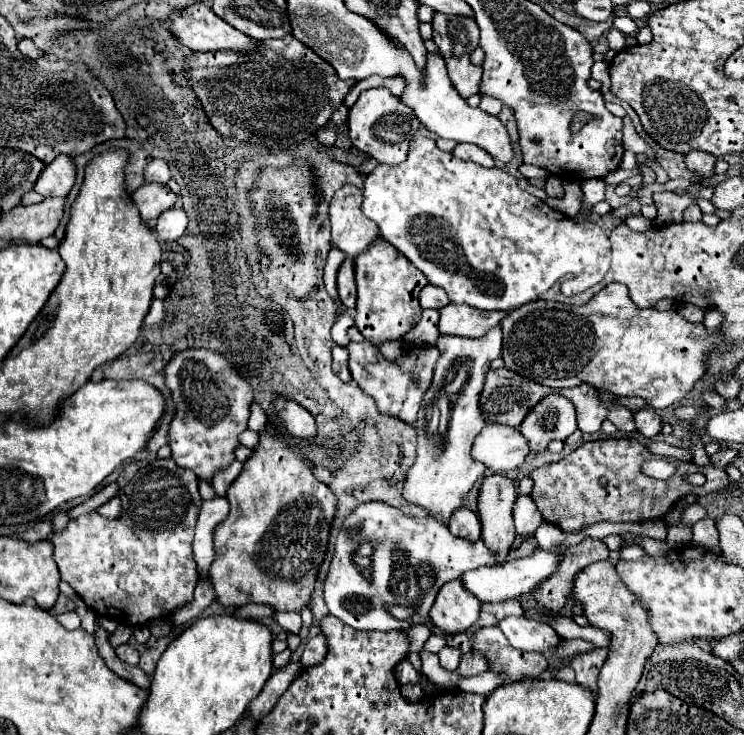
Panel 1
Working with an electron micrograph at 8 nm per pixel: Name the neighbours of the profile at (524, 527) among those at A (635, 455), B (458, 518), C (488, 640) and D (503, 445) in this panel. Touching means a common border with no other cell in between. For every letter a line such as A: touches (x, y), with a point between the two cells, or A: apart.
A: touches (536, 507)
B: apart
C: apart
D: apart

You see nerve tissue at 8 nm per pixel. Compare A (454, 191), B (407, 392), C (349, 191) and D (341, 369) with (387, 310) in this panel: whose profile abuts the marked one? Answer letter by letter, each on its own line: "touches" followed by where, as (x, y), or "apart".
A: touches (406, 257)
B: touches (370, 342)
C: touches (368, 247)
D: apart

